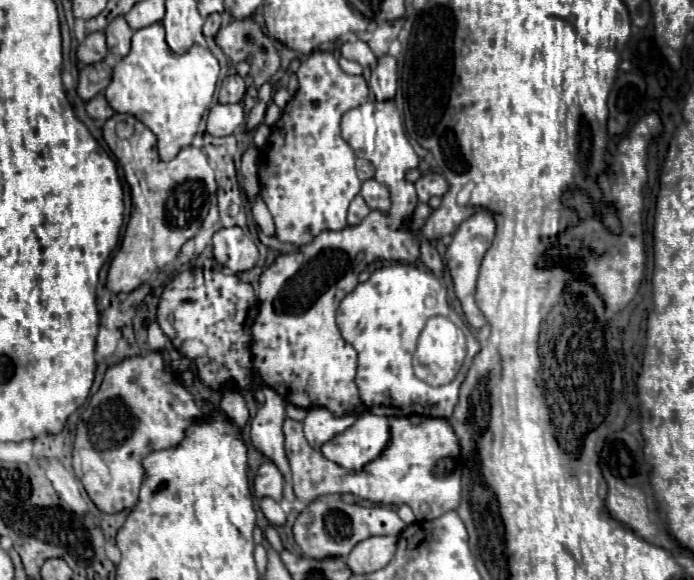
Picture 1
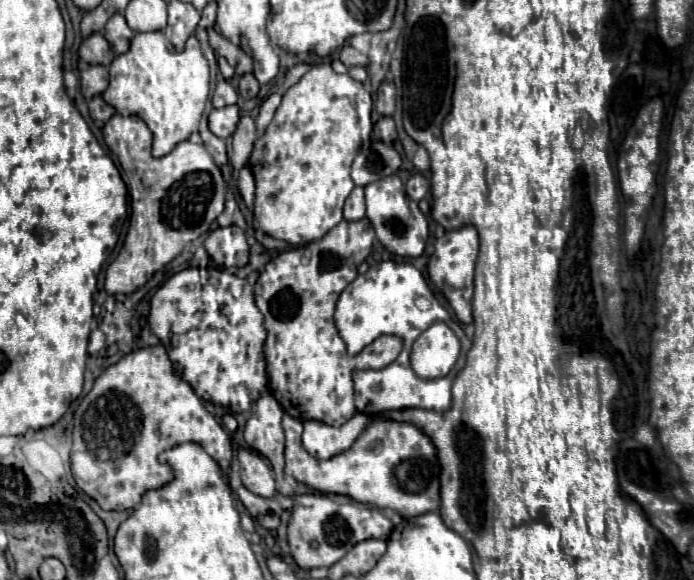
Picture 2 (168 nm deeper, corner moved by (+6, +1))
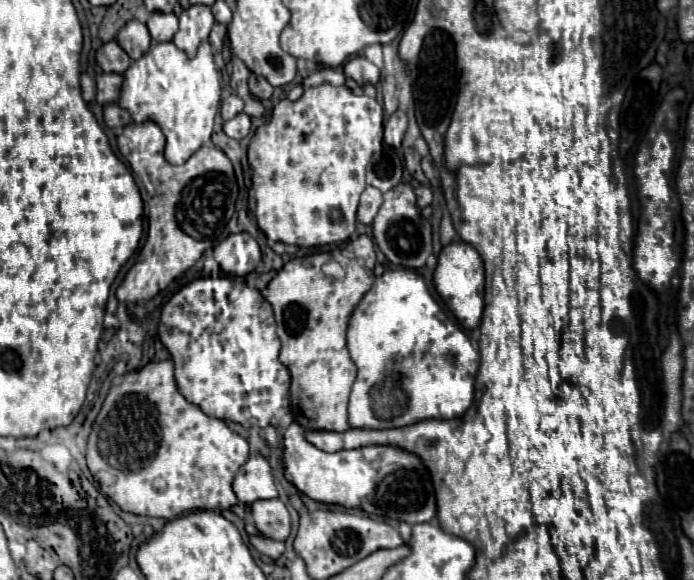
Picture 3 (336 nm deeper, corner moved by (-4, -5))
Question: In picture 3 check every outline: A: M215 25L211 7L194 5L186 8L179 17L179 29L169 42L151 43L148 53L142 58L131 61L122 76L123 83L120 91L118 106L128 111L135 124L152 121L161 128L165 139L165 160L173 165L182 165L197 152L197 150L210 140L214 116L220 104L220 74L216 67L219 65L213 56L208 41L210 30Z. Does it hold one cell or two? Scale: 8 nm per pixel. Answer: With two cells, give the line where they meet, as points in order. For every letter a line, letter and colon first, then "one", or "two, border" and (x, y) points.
A: two, border (207, 40), (203, 40), (198, 45), (192, 57), (188, 56), (170, 41)

